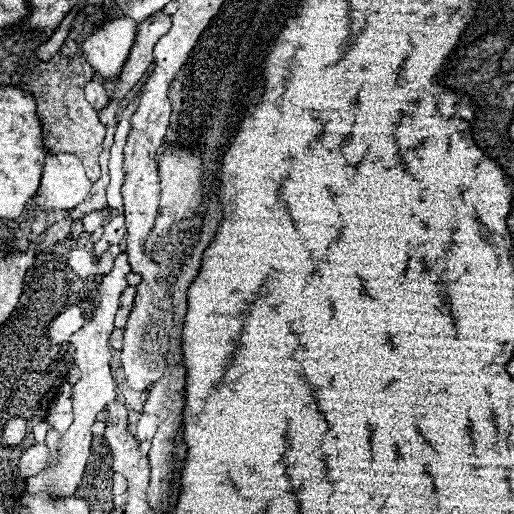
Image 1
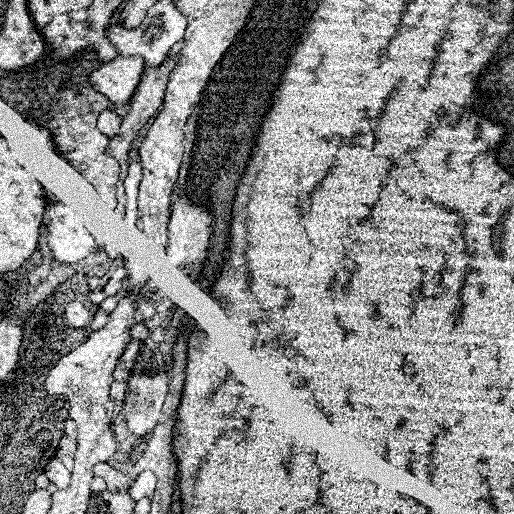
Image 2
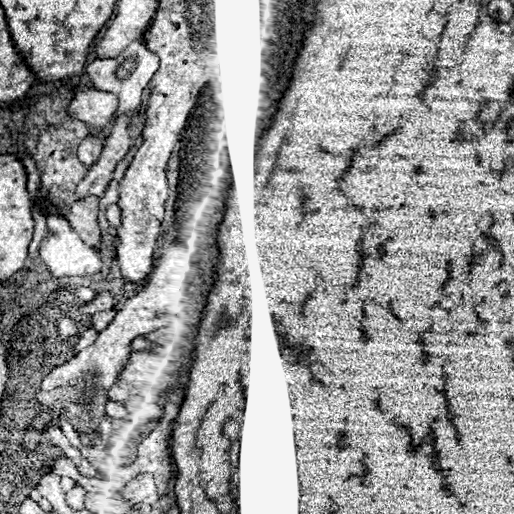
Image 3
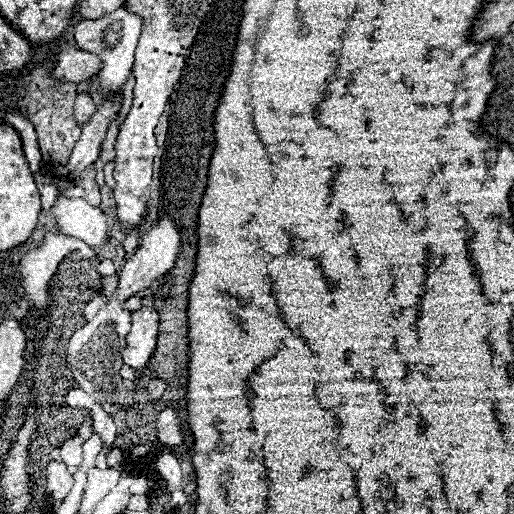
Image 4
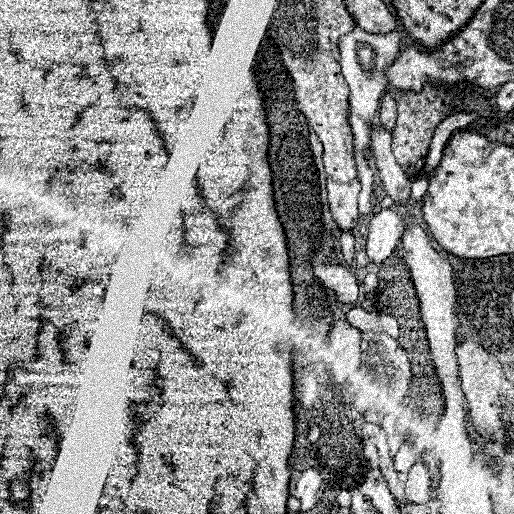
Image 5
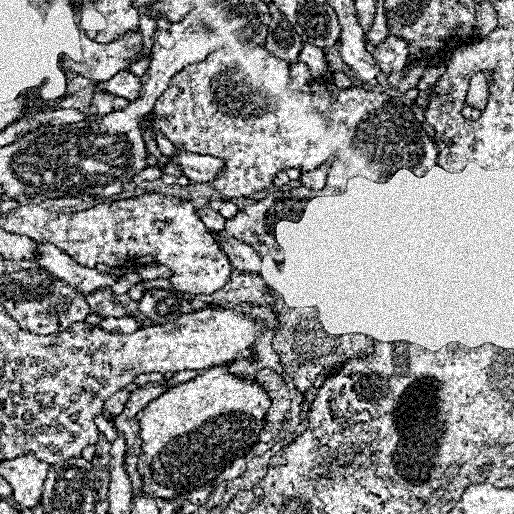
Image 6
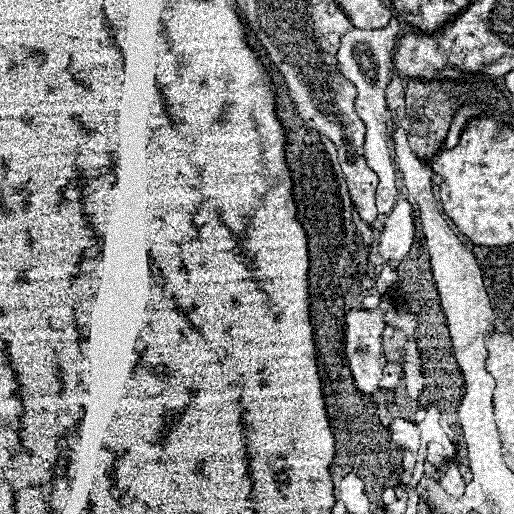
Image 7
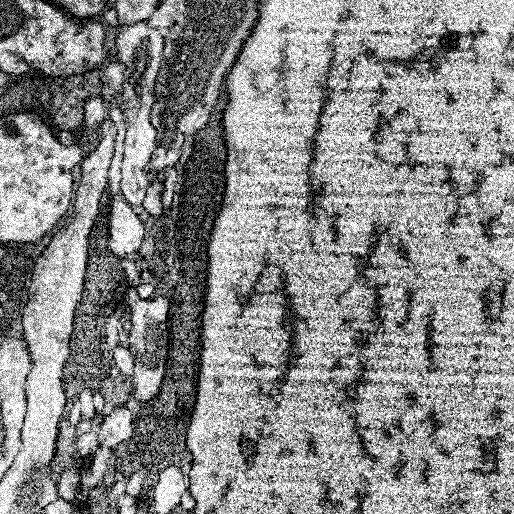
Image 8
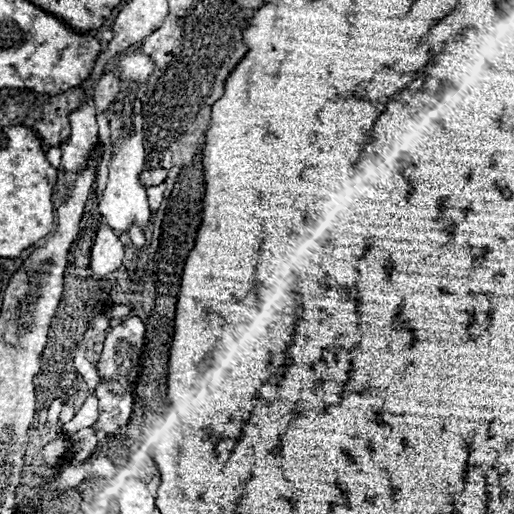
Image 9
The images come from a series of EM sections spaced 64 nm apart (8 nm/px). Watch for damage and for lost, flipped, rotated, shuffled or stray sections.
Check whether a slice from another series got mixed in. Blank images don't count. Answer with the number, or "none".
6

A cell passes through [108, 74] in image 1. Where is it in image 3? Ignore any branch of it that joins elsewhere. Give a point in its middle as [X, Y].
[95, 108]

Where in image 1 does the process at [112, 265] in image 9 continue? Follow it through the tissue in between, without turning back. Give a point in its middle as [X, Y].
[64, 184]

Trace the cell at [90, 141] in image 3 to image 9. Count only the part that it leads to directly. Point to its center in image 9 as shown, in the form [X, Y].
[109, 87]

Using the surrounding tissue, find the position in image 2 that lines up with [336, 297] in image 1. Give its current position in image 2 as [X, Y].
[353, 329]

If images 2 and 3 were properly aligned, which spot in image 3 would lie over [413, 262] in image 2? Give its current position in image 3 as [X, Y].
[435, 277]

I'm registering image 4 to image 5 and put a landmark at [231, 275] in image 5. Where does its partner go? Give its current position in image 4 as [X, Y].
[245, 256]

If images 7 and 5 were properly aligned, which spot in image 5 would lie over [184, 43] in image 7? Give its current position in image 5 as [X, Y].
[155, 22]

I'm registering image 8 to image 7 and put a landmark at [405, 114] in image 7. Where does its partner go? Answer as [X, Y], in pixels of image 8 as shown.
[106, 106]

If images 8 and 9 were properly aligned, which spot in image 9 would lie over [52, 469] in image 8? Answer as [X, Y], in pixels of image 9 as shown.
[13, 484]

